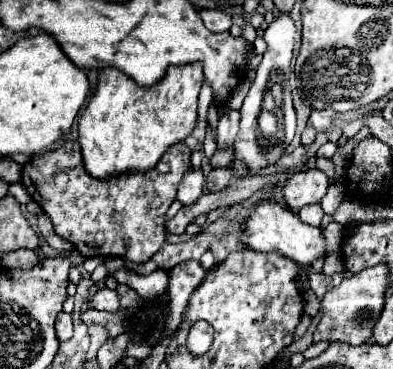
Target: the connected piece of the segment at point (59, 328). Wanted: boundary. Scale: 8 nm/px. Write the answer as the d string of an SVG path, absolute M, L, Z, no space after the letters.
M58 313L56 319L56 335L60 341L68 341L72 337L72 317L68 313Z

